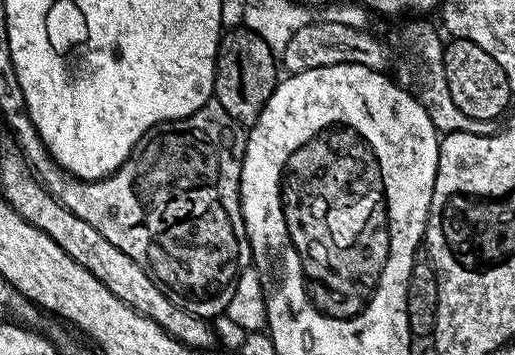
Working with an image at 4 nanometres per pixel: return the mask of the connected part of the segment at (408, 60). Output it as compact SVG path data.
M409 19L406 21L409 22L402 27L401 34L397 37L398 47L405 52L405 70L402 71L401 77L399 76L399 84L420 103L423 111L427 111L427 115L431 119L433 126L437 128L438 134L486 132L486 122L476 121L467 115L463 115L463 111L459 111L459 107L455 107L455 103L451 99L451 91L447 87L447 79L445 78L445 67L439 60L445 56L445 45L443 40L441 41L442 34L439 32L438 26L436 24L433 26L429 19Z

